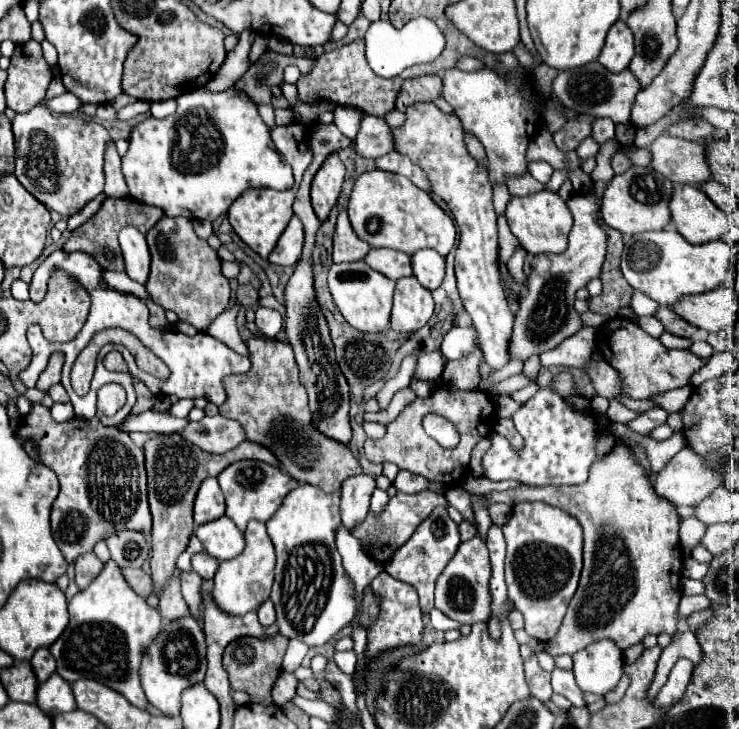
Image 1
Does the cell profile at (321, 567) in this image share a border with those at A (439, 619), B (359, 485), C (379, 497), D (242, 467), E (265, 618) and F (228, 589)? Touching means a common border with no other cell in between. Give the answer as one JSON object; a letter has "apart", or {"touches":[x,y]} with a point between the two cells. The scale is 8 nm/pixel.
{"A":"apart","B":{"touches":[339,507]},"C":"apart","D":{"touches":[282,502]},"E":{"touches":[274,609]},"F":{"touches":[276,558]}}

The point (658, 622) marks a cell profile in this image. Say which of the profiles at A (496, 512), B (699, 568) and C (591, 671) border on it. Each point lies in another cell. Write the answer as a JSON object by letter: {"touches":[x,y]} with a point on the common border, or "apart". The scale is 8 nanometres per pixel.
{"A":{"touches":[502,503]},"B":{"touches":[681,568]},"C":{"touches":[597,641]}}

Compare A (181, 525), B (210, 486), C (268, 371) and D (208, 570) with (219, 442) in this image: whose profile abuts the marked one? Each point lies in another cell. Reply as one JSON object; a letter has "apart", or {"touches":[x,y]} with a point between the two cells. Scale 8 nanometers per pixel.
{"A":{"touches":[208,451]},"B":"apart","C":{"touches":[236,421]},"D":"apart"}

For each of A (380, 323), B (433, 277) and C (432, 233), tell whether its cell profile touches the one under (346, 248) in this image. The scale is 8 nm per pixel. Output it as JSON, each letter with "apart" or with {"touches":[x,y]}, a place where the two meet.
{"A":{"touches":[349,261]},"B":"apart","C":{"touches":[354,230]}}

